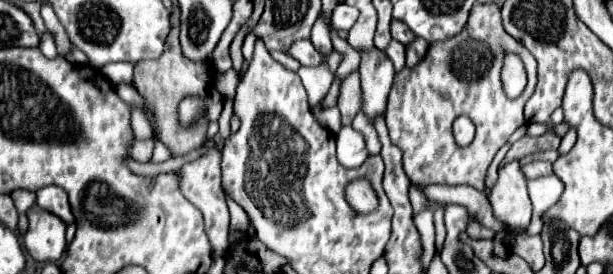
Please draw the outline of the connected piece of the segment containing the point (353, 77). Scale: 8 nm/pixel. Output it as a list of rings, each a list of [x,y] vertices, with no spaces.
[[[351,72],[341,84],[339,96],[339,110],[343,118],[343,126],[351,126],[355,114],[361,108],[361,86],[359,86],[359,72]]]

